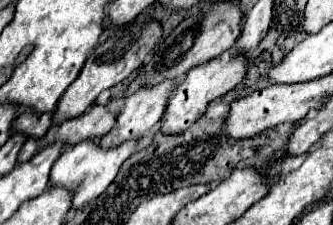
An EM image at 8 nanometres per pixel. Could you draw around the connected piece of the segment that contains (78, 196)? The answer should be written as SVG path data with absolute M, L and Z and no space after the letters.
M83 141L75 147L67 147L51 167L49 187L65 187L67 191L73 193L71 207L83 209L85 205L95 201L101 193L105 193L105 189L113 183L121 163L135 151L135 147L137 147L137 141L129 141L117 149L99 149L93 141Z

